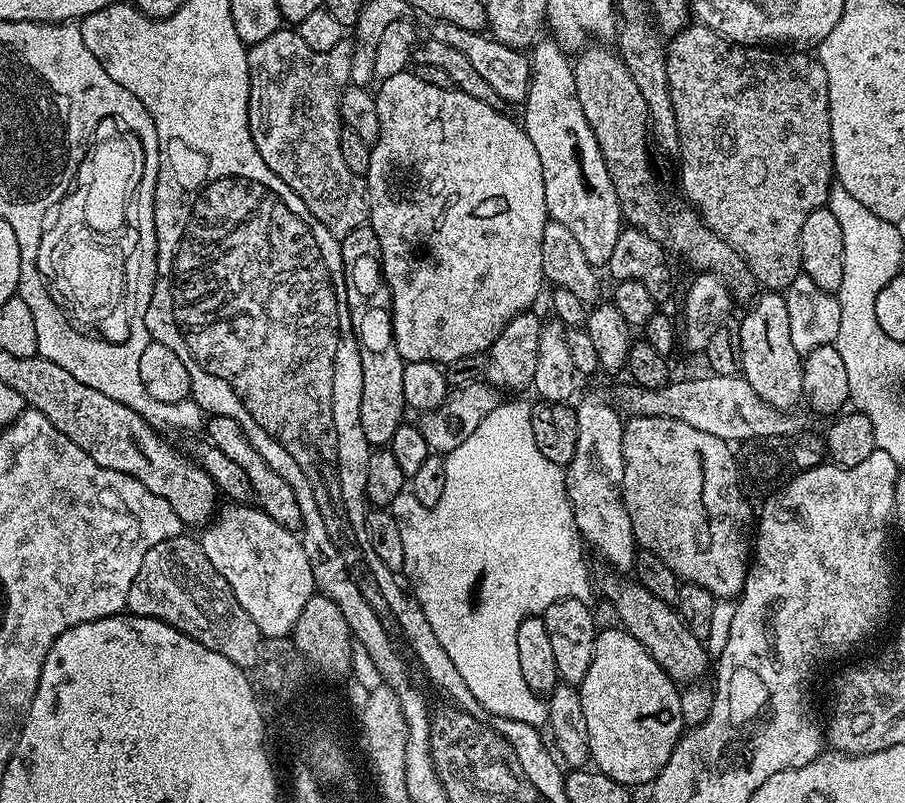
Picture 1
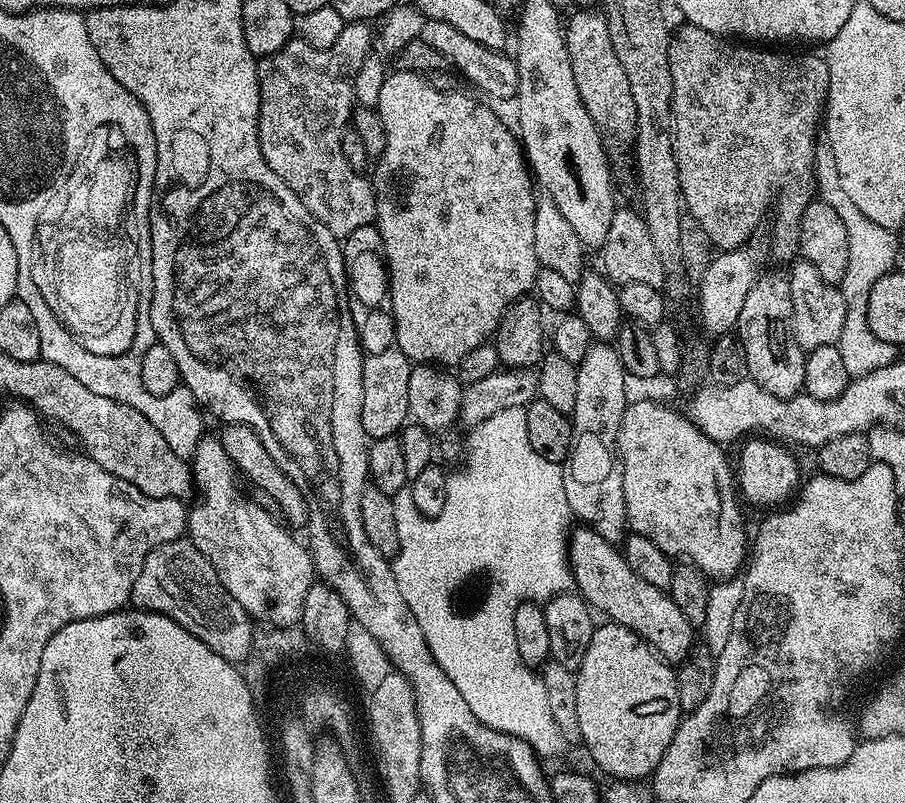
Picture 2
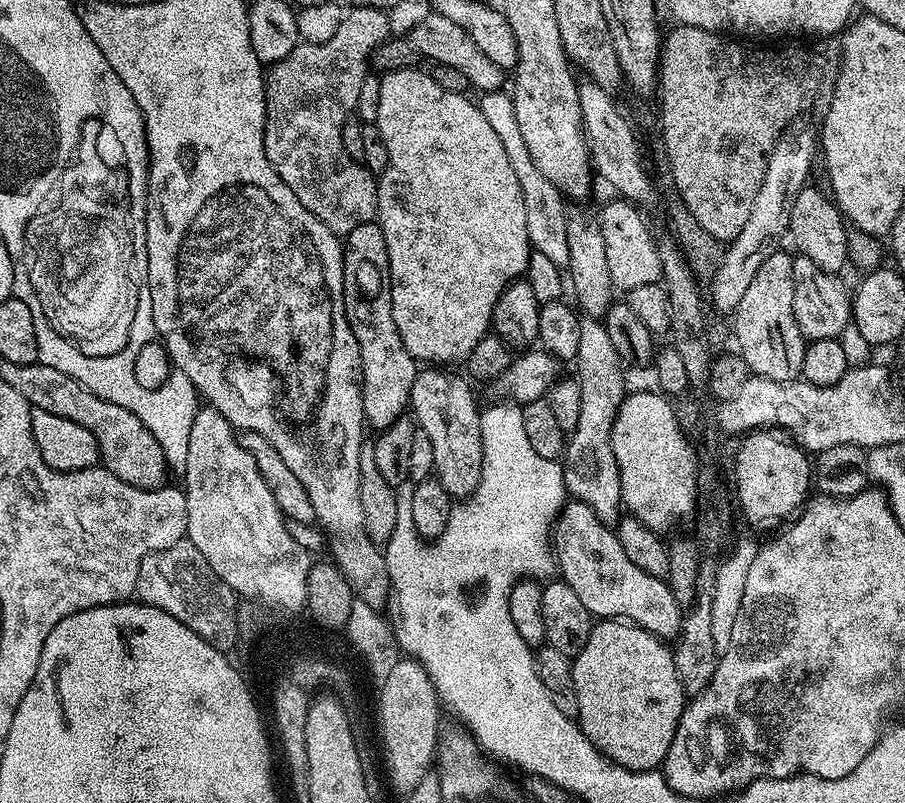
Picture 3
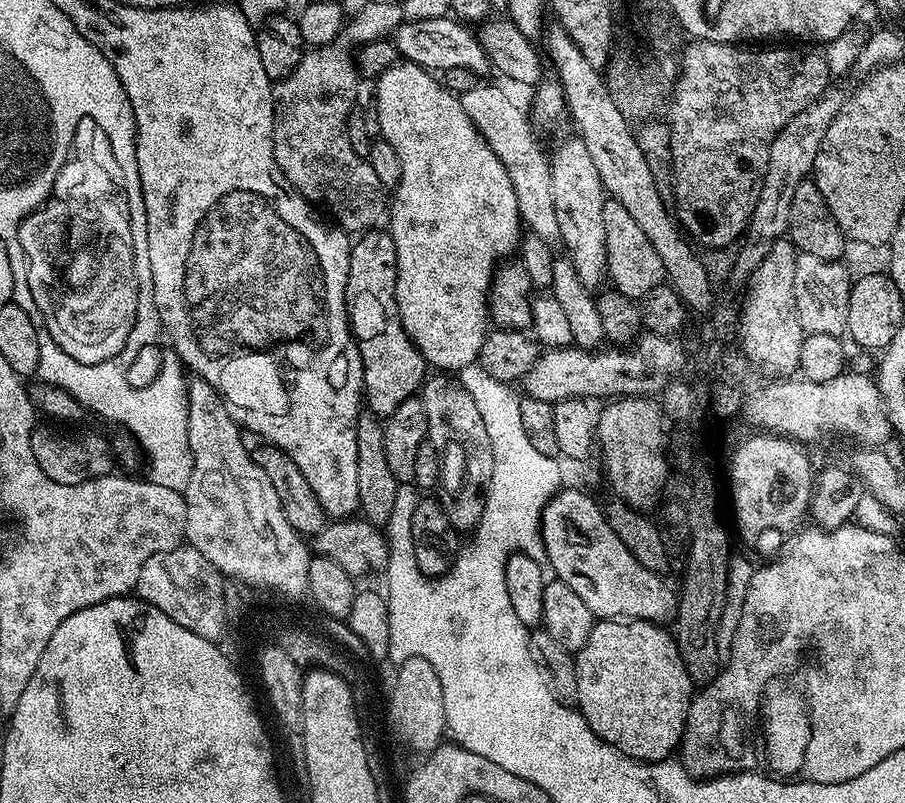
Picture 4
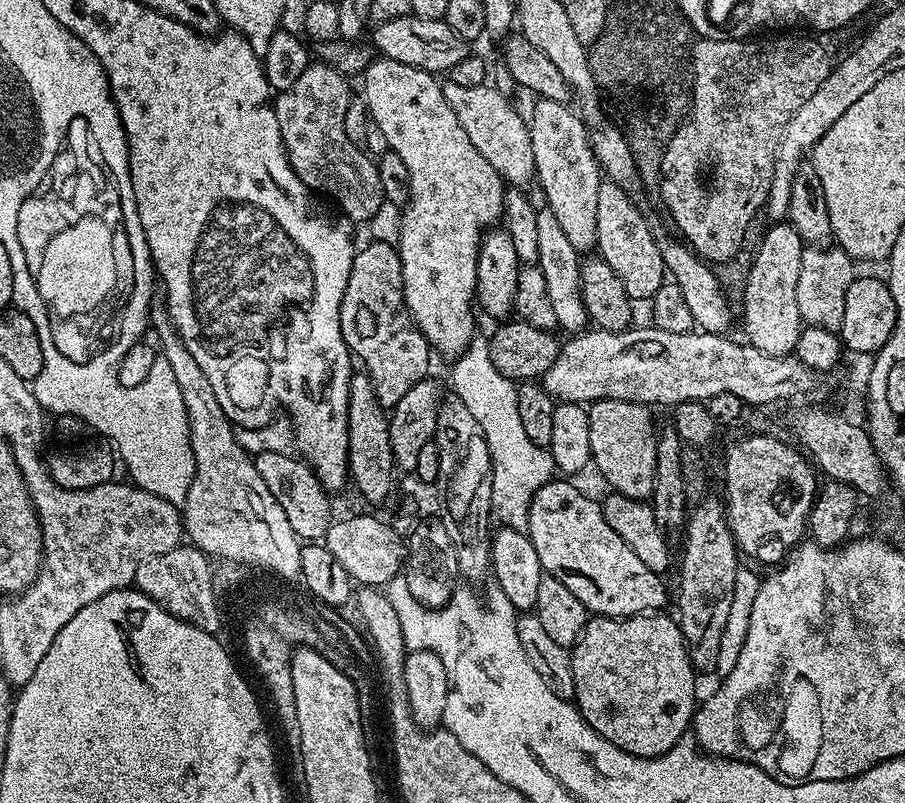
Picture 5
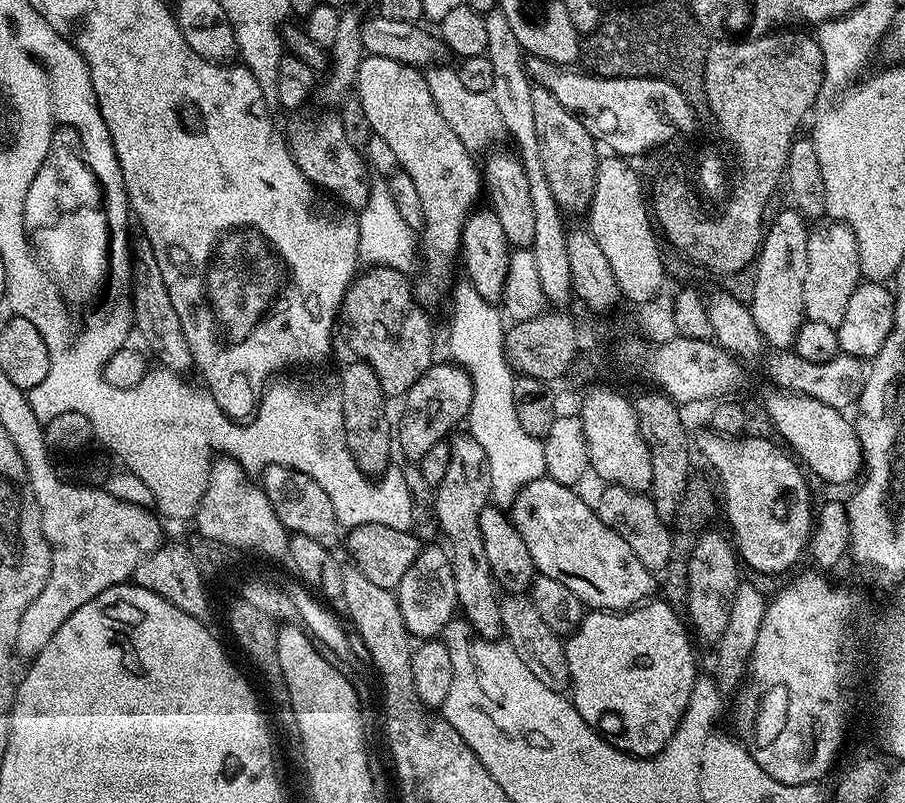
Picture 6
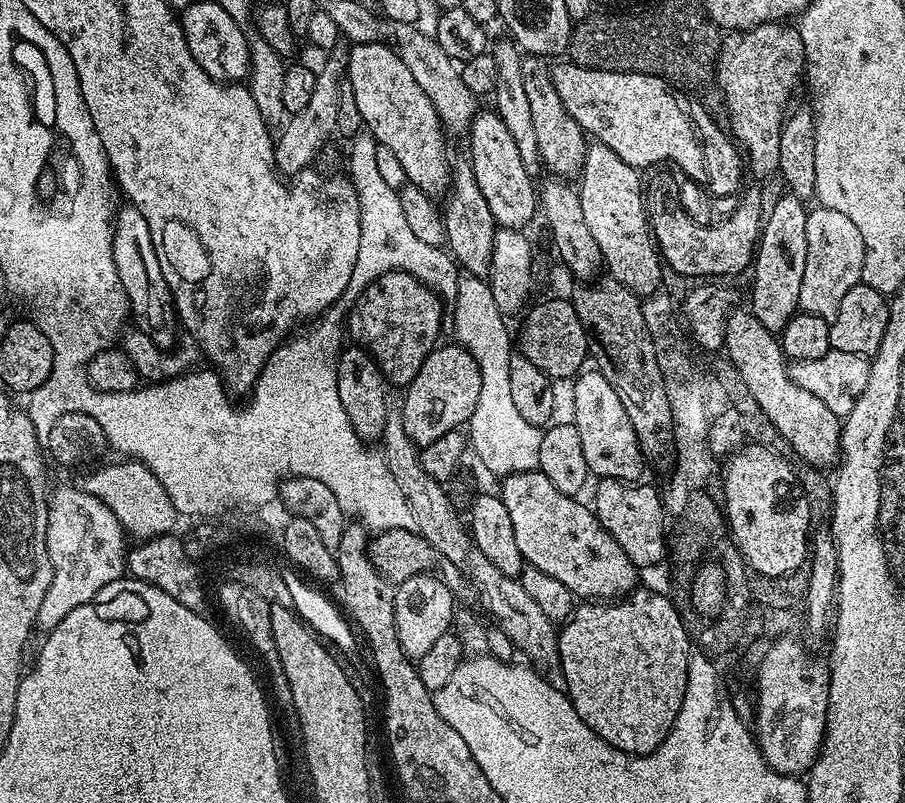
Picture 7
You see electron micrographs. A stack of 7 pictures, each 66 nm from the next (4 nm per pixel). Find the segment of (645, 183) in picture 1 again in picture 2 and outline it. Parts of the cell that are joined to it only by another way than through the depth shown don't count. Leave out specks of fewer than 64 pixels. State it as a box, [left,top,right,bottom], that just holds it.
[564,12,636,141]

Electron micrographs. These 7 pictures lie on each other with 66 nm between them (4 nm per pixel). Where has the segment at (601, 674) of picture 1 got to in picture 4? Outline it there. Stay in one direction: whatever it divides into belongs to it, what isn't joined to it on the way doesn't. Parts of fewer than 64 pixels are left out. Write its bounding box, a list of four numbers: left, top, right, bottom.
[574,619,694,762]

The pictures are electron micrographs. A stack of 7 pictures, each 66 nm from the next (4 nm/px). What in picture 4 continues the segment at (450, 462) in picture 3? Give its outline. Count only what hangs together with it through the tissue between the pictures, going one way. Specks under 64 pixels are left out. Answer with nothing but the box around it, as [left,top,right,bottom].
[418,374,492,534]

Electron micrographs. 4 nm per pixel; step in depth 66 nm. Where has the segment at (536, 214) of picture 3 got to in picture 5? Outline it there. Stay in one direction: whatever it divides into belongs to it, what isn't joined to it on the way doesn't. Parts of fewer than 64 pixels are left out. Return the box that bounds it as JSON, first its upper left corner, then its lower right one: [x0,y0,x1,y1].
[443,82,536,189]

